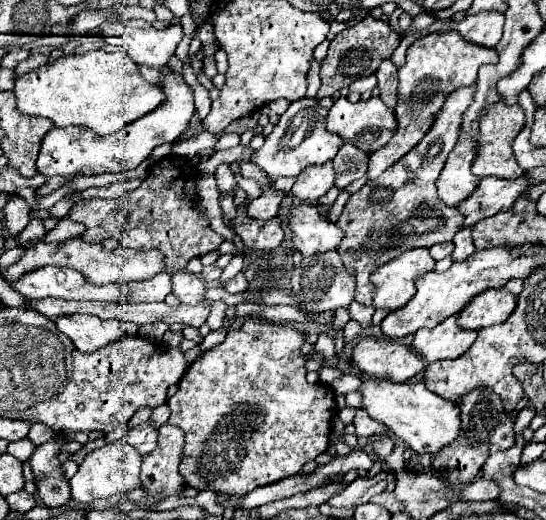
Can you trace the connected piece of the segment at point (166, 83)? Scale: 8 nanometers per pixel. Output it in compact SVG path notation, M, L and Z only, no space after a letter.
M163 66L159 70L161 76L161 90L165 92L165 100L157 110L147 114L145 118L139 118L137 122L131 122L123 130L111 136L99 136L93 130L75 130L75 126L67 128L51 128L43 142L41 152L37 158L39 174L45 176L89 176L89 174L103 174L103 172L125 172L131 168L137 168L155 146L161 146L165 142L175 142L189 126L189 120L195 112L193 102L193 90L185 82L183 74L175 72L171 66Z

